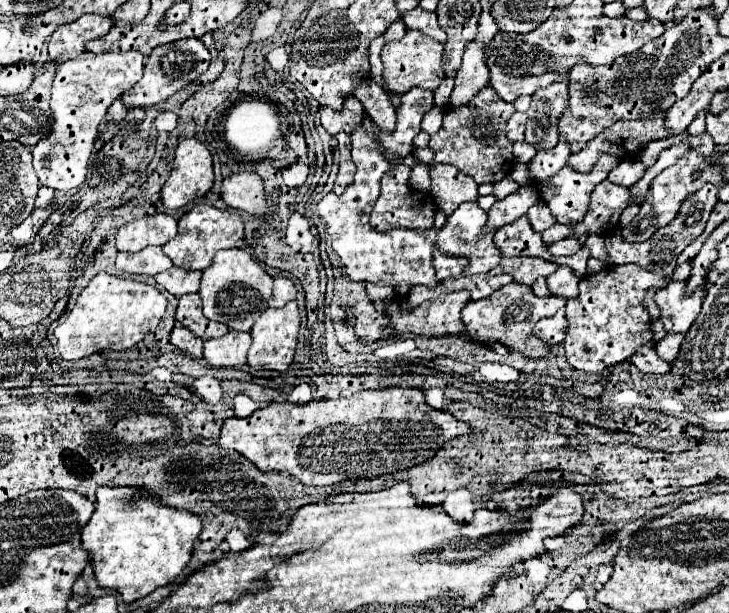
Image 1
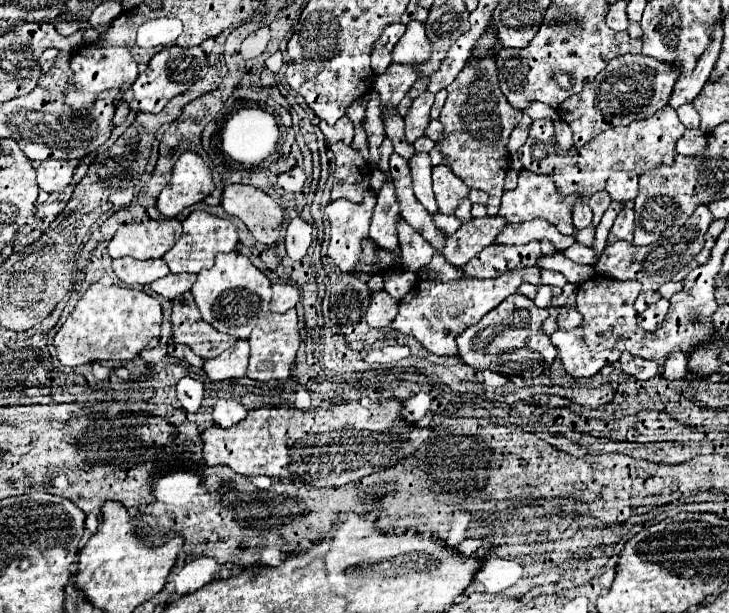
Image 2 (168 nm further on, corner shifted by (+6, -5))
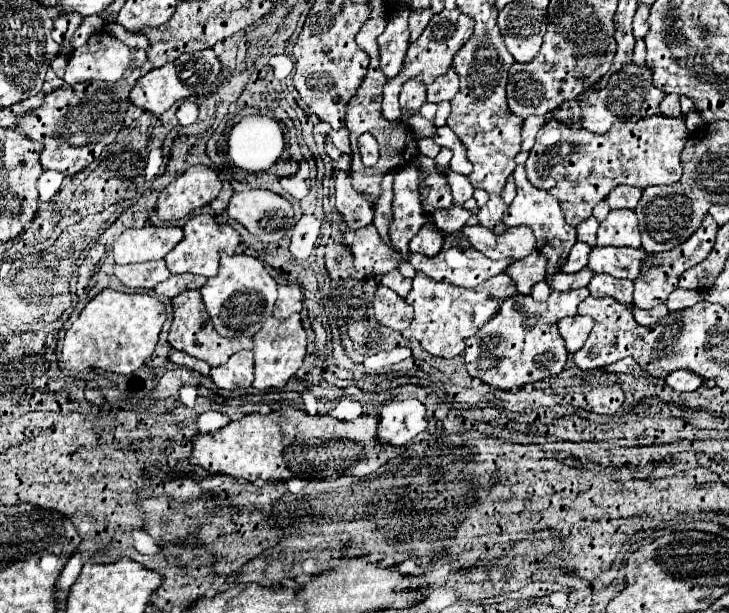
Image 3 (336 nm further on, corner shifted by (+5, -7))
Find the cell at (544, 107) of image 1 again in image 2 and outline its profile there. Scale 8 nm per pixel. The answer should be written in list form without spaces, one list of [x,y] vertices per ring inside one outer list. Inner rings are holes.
[[[673,107],[661,109],[659,113],[643,119],[633,121],[627,127],[615,127],[609,129],[595,139],[591,139],[581,149],[572,147],[569,151],[561,151],[555,147],[554,123],[551,119],[539,119],[533,121],[529,127],[529,137],[523,143],[523,147],[517,151],[523,167],[527,171],[535,173],[549,173],[555,177],[555,185],[561,193],[579,193],[585,201],[581,205],[575,205],[573,209],[573,225],[583,229],[591,225],[591,209],[587,205],[589,197],[597,191],[605,189],[607,177],[617,169],[635,171],[637,175],[643,175],[645,171],[659,167],[663,163],[671,163],[675,157],[675,143],[683,135],[685,125],[679,121],[677,111]]]

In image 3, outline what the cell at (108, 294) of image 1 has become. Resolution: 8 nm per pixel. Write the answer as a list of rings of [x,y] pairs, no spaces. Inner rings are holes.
[[[104,289],[98,293],[72,323],[64,337],[62,359],[66,369],[104,369],[120,375],[138,371],[154,353],[164,325],[164,303],[146,293],[120,293]]]

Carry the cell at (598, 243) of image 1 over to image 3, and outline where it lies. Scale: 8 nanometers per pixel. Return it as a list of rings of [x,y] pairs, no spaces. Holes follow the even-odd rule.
[[[594,217],[584,219],[578,227],[578,241],[584,241],[588,245],[596,245],[596,231],[598,231],[598,221]]]

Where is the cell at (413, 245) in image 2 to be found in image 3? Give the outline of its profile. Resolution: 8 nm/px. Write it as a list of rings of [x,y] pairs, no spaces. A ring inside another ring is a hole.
[[[428,225],[428,227],[422,227],[420,233],[410,241],[410,251],[432,257],[432,255],[440,253],[442,243],[444,243],[442,233],[436,231],[432,225]]]

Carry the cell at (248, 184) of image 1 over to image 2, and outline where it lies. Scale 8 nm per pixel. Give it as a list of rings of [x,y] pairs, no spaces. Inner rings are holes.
[[[239,183],[227,185],[221,195],[221,205],[229,215],[239,217],[259,243],[271,245],[277,241],[283,209],[261,189]]]

